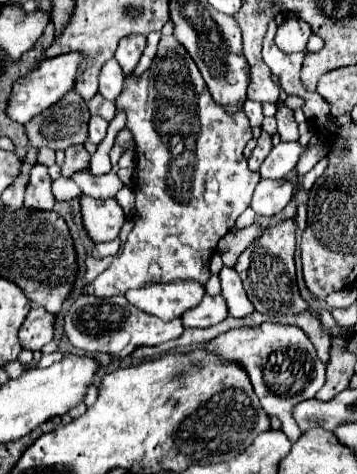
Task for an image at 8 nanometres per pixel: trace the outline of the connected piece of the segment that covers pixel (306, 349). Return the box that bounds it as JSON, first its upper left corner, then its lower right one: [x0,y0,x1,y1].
[209,323,325,441]

